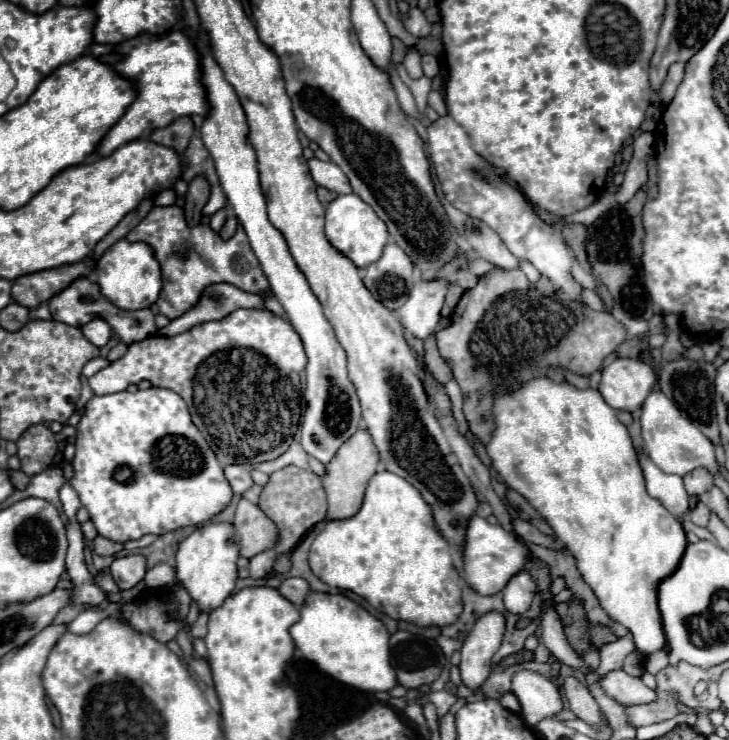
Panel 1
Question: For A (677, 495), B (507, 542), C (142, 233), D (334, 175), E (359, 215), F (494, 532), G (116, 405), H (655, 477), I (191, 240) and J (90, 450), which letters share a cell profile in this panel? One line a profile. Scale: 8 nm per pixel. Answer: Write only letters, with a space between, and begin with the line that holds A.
A H
B F
C I
D
E
G J

